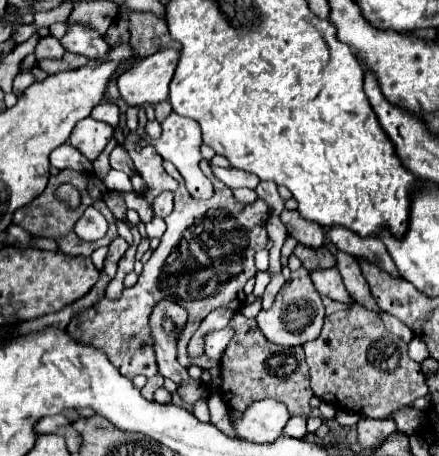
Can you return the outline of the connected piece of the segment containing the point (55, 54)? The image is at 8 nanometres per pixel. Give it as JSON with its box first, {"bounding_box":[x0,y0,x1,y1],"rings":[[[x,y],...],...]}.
{"bounding_box":[35,36,65,60],"rings":[[[43,36],[35,48],[35,56],[37,60],[43,60],[43,58],[61,58],[65,54],[65,48],[61,46],[61,42],[53,36]]]}

